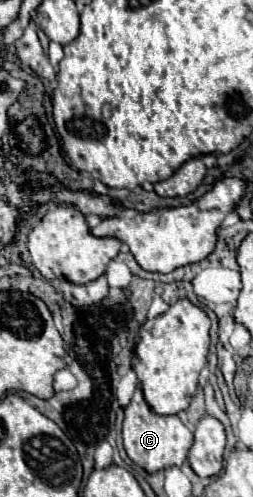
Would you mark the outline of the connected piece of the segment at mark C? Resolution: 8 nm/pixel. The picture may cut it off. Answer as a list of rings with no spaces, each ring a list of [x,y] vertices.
[[[136,388],[136,394],[134,394],[130,406],[126,406],[124,412],[126,412],[124,428],[122,428],[124,450],[134,464],[144,468],[148,474],[156,474],[160,470],[166,470],[170,466],[182,466],[186,462],[186,456],[188,456],[188,450],[192,448],[194,436],[180,422],[178,416],[158,416],[158,414],[154,414],[148,408],[148,404],[144,402],[140,388]]]

